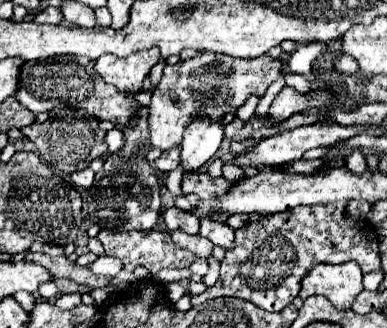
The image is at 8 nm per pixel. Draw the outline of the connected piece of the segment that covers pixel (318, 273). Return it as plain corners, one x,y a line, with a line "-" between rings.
357,263
315,265
301,283
301,299
311,295
327,297
337,309
351,309
353,299
363,291
363,273

